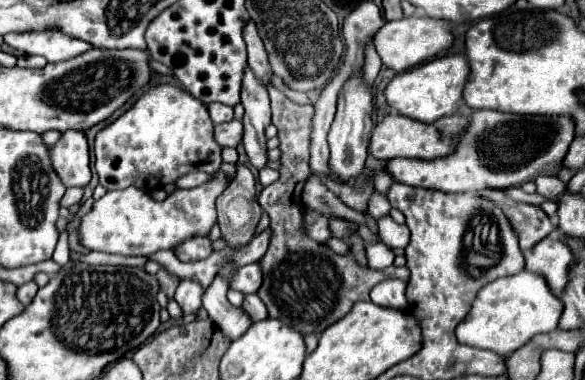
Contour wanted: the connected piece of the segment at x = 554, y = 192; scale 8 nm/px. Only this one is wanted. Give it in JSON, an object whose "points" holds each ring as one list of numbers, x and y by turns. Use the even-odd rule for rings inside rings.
{"points":[[539,176,535,184,537,184,537,192,551,200,555,200,565,190,565,184,557,176]]}

